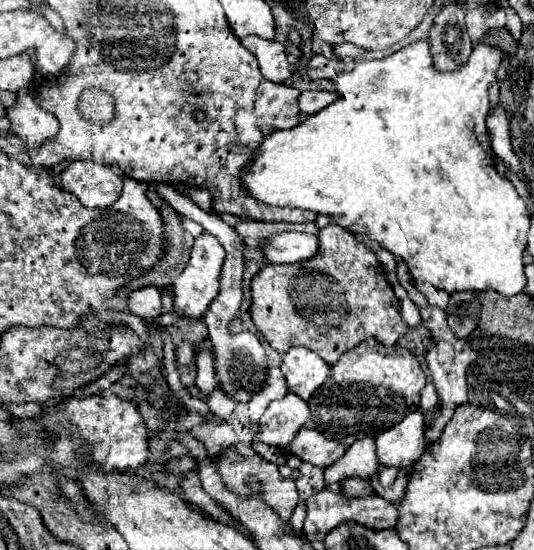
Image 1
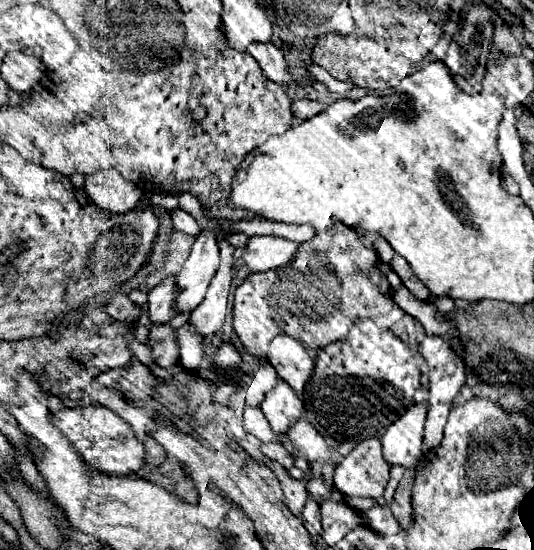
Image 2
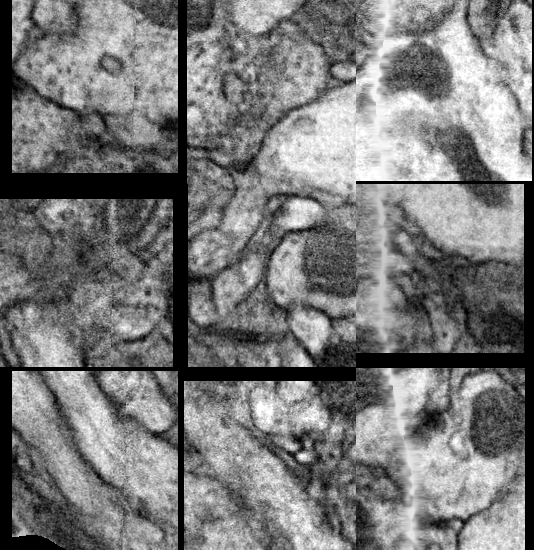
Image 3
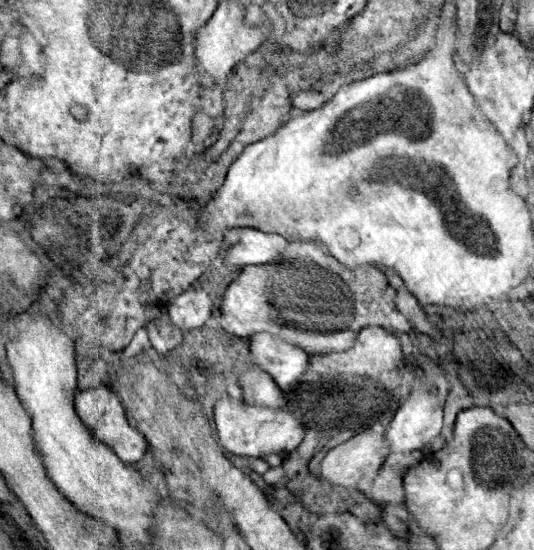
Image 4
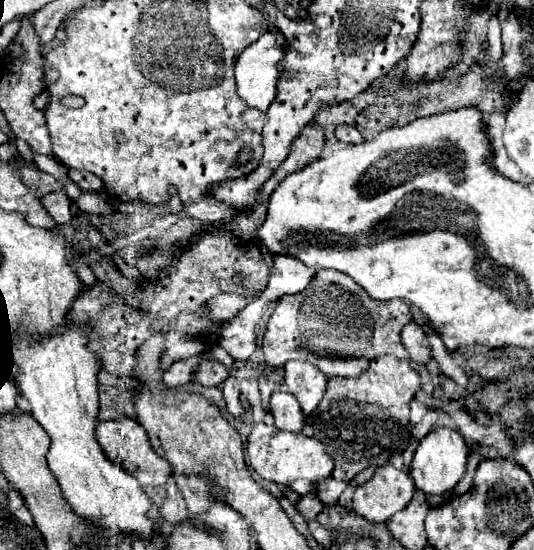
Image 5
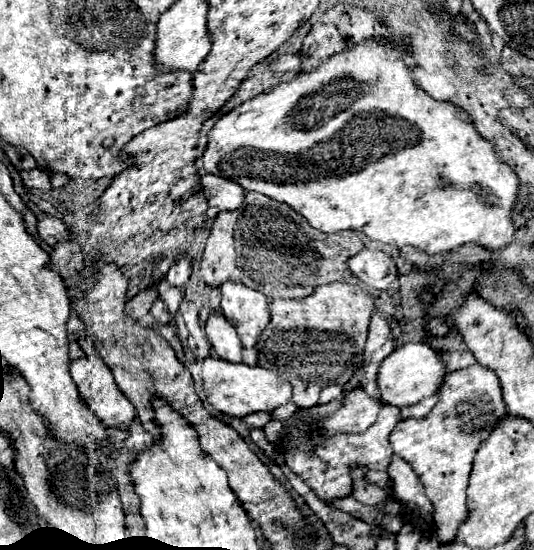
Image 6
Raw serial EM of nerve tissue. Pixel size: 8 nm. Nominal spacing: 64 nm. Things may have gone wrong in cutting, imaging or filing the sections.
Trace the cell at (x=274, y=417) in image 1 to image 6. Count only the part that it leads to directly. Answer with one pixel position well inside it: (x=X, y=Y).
(x=223, y=338)

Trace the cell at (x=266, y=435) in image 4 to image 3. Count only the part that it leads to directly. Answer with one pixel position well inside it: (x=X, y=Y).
(x=309, y=418)

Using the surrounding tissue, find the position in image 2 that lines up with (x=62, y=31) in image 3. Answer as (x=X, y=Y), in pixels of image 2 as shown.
(x=32, y=86)

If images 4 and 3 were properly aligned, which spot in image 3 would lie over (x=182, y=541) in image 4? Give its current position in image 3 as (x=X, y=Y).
(x=204, y=517)

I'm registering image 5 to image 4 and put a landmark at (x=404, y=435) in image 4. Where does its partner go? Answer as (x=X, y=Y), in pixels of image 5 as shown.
(x=425, y=477)

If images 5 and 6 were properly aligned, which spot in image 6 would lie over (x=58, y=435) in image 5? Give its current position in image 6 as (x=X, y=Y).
(x=36, y=375)

